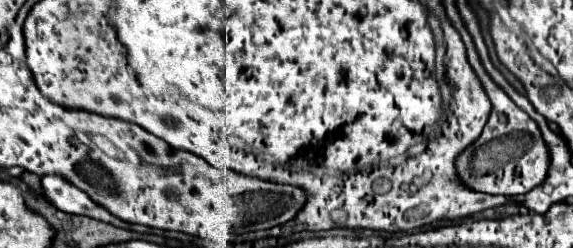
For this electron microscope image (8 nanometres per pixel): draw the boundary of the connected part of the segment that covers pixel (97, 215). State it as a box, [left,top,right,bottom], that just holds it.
[42,175,122,227]

